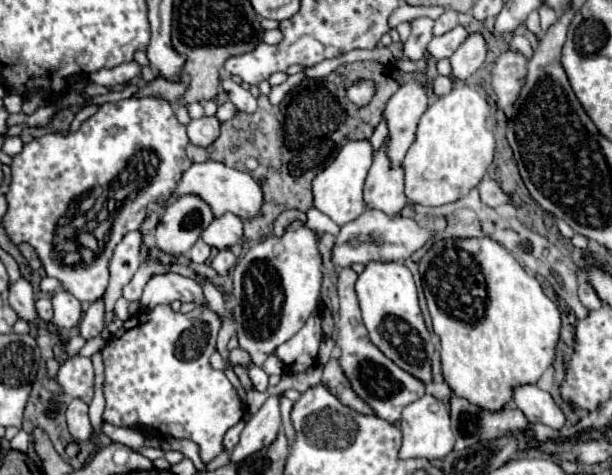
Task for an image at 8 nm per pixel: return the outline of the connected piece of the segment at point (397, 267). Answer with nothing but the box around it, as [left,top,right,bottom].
[356,262,434,382]

